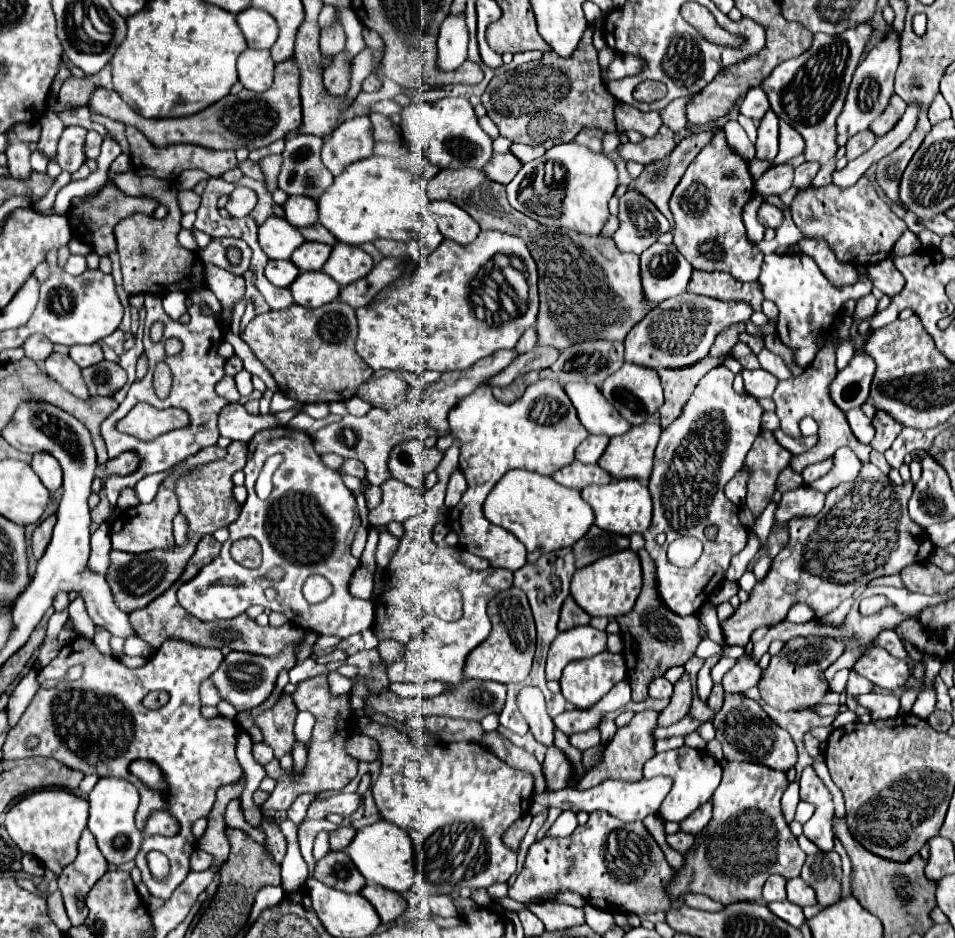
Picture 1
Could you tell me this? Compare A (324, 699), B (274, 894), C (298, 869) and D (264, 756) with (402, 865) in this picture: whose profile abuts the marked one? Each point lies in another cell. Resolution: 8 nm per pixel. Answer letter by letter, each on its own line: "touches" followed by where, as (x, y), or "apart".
A: apart
B: apart
C: apart
D: apart

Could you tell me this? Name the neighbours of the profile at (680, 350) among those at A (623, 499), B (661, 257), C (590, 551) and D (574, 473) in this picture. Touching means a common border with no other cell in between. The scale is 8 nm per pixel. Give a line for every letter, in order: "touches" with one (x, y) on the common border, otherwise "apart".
A: apart
B: touches (672, 297)
C: apart
D: apart

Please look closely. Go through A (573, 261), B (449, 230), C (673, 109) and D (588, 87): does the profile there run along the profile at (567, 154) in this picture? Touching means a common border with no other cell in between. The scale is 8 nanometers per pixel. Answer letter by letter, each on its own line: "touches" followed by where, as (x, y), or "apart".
A: touches (541, 223)
B: apart
C: apart
D: touches (558, 143)

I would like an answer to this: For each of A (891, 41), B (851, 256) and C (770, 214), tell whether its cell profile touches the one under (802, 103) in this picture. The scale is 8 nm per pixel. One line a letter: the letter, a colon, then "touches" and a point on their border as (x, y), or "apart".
A: touches (845, 101)
B: touches (820, 186)
C: apart

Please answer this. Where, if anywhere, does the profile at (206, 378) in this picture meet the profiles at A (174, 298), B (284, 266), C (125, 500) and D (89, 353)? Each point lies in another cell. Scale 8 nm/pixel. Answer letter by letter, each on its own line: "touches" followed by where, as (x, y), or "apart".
A: touches (167, 313)
B: apart
C: touches (120, 492)
D: apart

